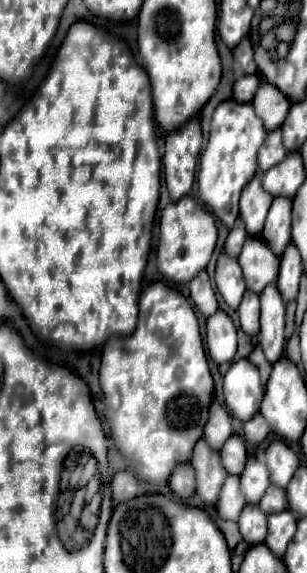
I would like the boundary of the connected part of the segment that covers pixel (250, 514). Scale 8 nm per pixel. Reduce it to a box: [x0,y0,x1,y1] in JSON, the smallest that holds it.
[239,506,267,546]

